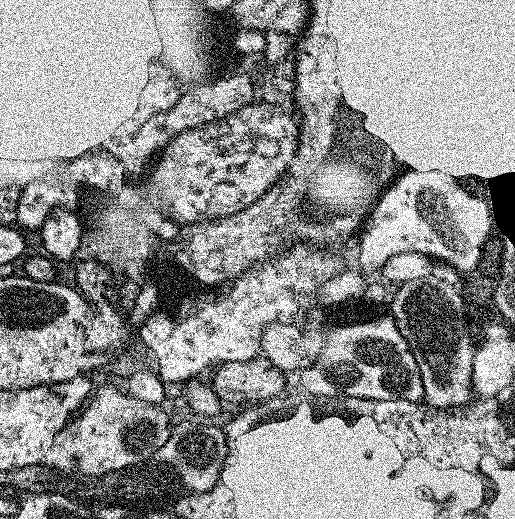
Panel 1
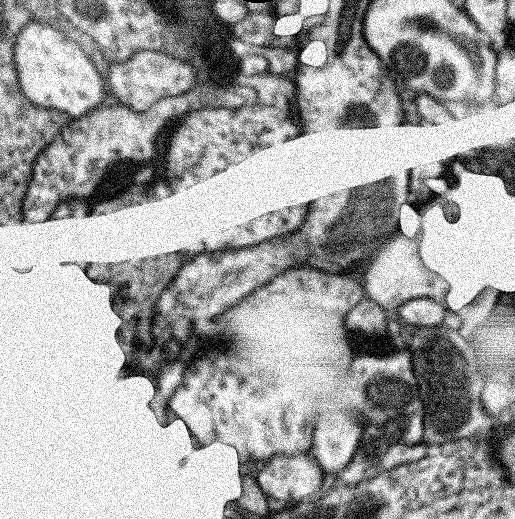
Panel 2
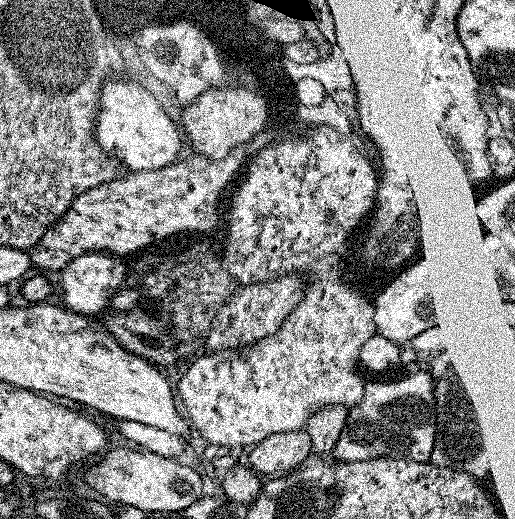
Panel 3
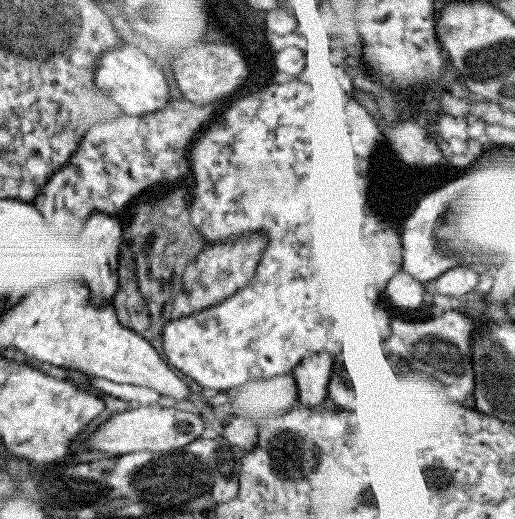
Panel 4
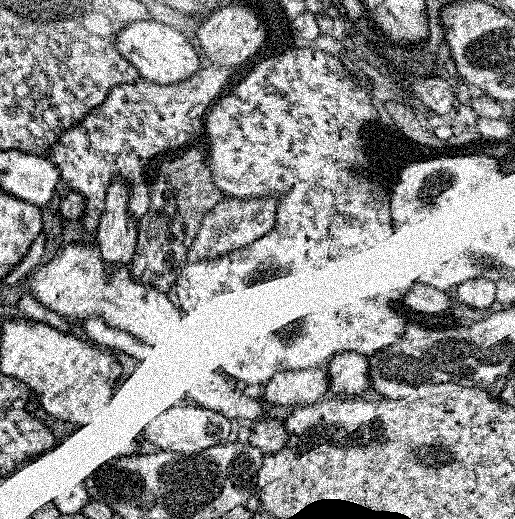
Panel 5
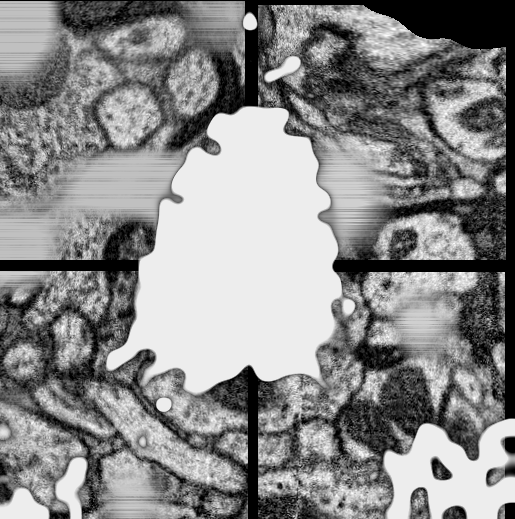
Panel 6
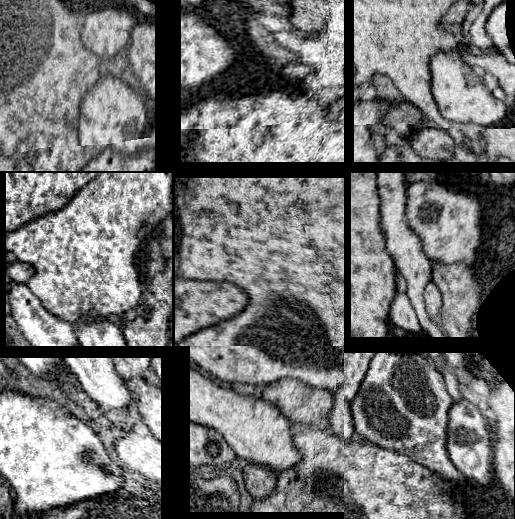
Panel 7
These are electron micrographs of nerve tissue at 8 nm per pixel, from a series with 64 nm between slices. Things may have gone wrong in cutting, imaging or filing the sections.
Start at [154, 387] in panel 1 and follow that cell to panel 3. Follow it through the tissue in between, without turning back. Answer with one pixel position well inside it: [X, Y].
[157, 442]

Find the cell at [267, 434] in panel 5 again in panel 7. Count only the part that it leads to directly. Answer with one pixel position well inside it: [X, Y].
[259, 484]

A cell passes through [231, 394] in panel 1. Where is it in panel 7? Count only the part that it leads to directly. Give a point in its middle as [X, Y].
[306, 406]

